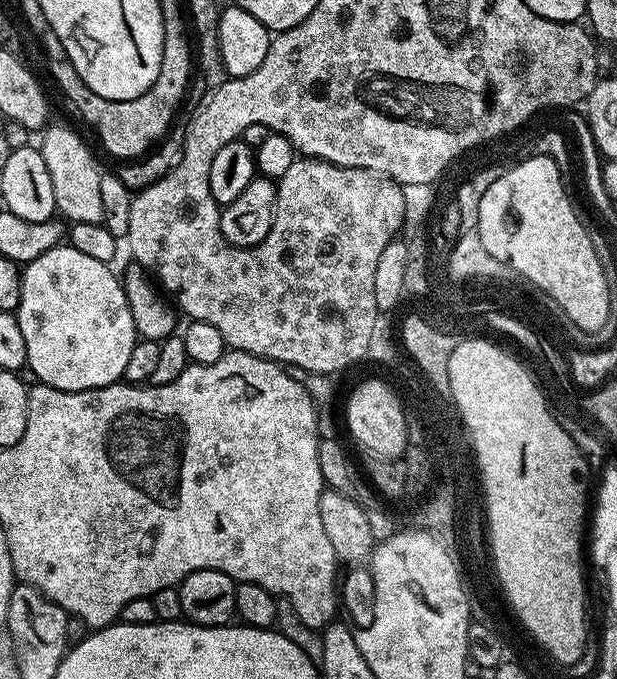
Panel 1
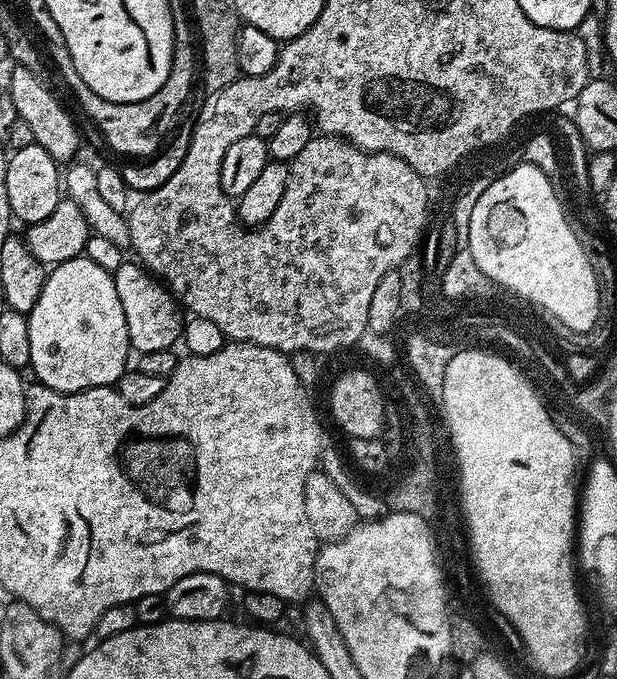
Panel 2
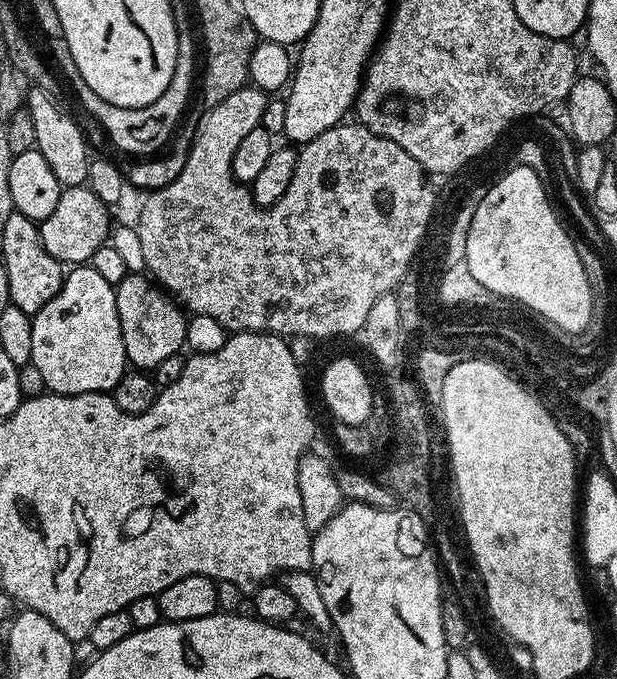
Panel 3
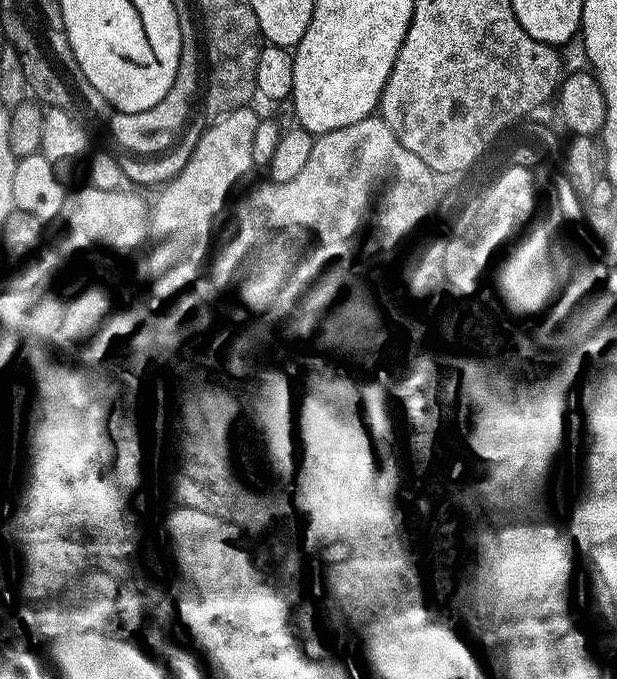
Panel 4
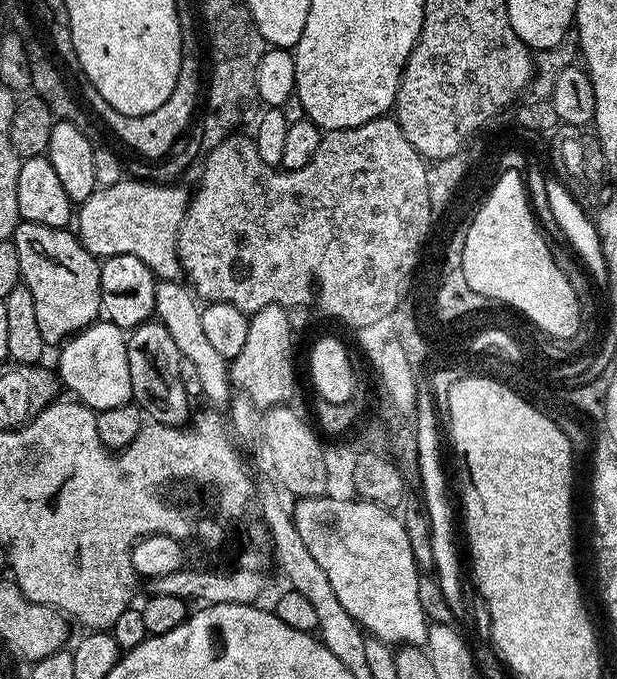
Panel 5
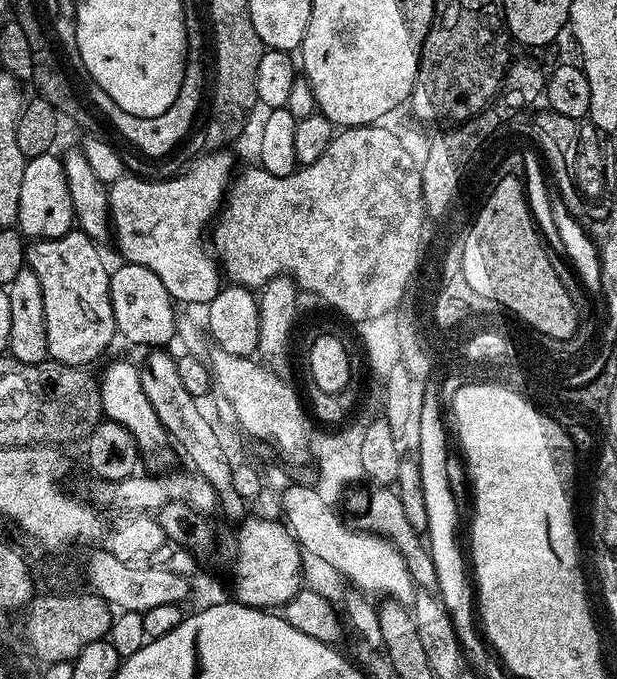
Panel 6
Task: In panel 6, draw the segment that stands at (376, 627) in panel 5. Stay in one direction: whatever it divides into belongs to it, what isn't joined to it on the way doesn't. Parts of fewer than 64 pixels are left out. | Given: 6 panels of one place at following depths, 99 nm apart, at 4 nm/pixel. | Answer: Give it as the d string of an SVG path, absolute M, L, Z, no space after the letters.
M289 483L288 487L279 493L278 498L280 508L284 511L283 523L307 555L309 552L310 555L317 556L322 563L329 564L338 575L345 576L351 587L367 593L372 598L401 602L413 599L414 585L406 570L406 562L388 540L383 540L372 532L365 532L359 527L351 528L350 525L343 524L340 521L341 513L335 507L322 502L321 496L311 483Z

